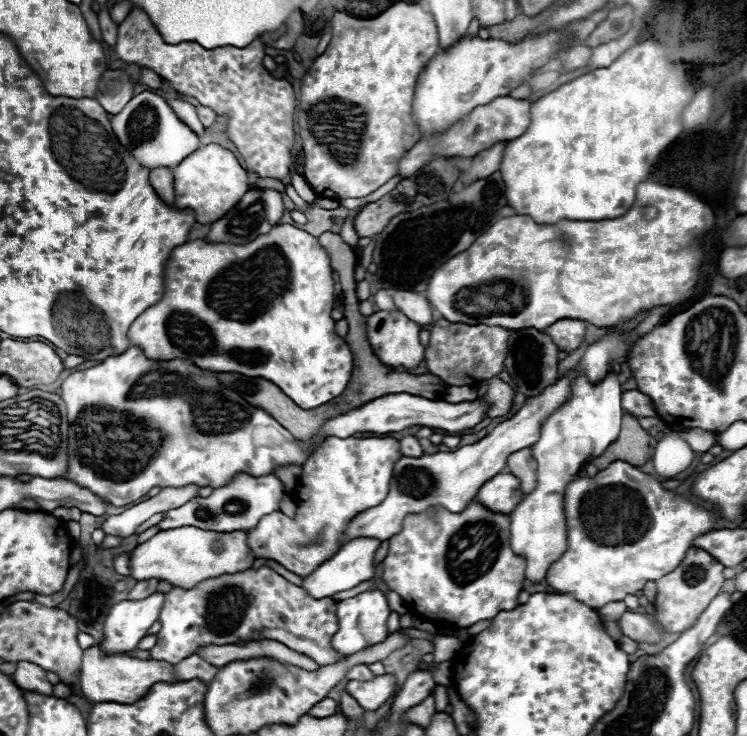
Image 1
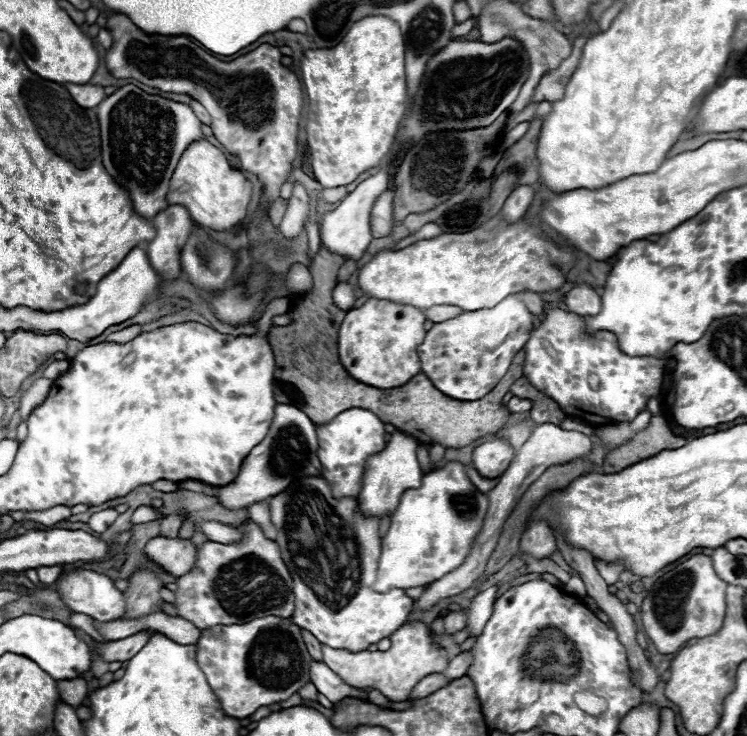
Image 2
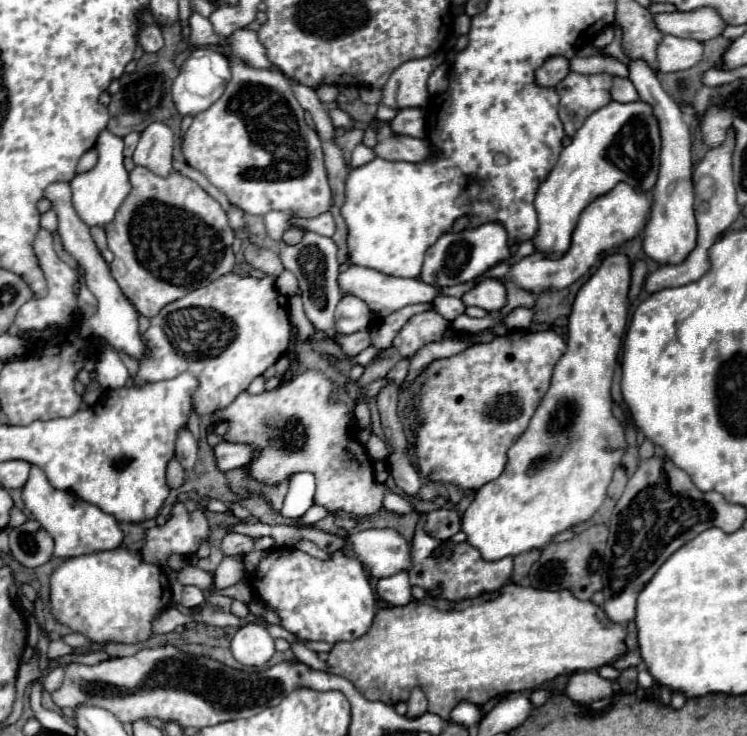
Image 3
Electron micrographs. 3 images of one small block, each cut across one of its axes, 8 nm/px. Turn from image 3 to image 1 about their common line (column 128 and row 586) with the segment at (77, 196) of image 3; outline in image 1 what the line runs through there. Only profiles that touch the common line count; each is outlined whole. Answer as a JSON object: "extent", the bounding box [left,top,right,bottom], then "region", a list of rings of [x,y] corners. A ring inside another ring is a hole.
{"extent":[130,526,252,588],"region":[[[194,526],[160,530],[150,540],[138,544],[130,552],[130,570],[136,580],[160,578],[172,586],[192,588],[202,580],[222,574],[234,574],[252,566],[252,550],[248,548],[248,532],[212,532]]]}

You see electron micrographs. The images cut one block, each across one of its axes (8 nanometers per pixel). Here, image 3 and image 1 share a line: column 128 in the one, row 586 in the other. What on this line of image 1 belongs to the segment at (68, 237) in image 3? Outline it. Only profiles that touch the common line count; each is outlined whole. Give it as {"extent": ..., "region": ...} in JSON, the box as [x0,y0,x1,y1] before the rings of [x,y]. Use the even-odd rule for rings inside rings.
{"extent":[302,538,380,598],"region":[[[354,538],[348,544],[344,544],[330,560],[322,562],[310,576],[304,578],[302,588],[308,590],[314,598],[324,598],[324,596],[332,596],[336,592],[344,592],[350,590],[354,586],[358,586],[360,582],[366,582],[374,576],[374,554],[380,546],[380,540],[376,538]]]}

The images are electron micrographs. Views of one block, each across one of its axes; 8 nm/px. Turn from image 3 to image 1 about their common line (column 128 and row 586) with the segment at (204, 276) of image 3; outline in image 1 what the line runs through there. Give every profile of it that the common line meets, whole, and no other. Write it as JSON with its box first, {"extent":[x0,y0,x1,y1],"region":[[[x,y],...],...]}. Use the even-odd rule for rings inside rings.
{"extent":[150,566,344,666],"region":[[[260,566],[258,570],[248,568],[244,572],[204,580],[190,590],[172,588],[166,594],[164,608],[160,610],[160,622],[162,628],[156,636],[156,644],[150,650],[150,656],[170,664],[176,664],[182,658],[194,654],[196,646],[234,644],[240,638],[250,638],[262,630],[276,628],[278,632],[264,632],[264,636],[310,656],[320,666],[344,660],[344,656],[340,656],[330,644],[338,630],[336,602],[332,598],[316,600],[308,596],[304,588],[288,582],[268,566]]]}

